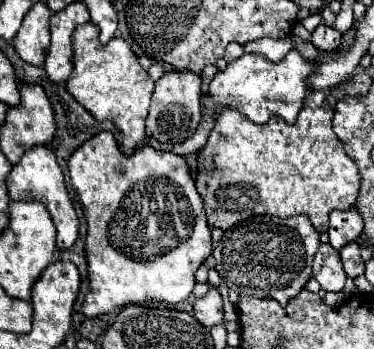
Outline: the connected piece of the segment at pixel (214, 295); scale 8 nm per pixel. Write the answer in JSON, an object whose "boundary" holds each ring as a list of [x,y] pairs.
{"boundary":[[[210,289],[204,297],[196,299],[194,303],[194,317],[204,325],[204,327],[214,327],[222,321],[222,295],[218,289]]]}

